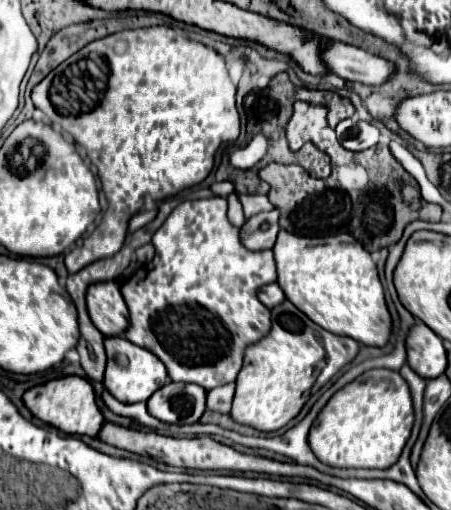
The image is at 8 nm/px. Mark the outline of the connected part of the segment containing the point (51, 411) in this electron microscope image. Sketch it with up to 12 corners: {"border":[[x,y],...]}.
{"border":[[86,378],[34,386],[24,404],[66,434],[96,438],[106,422]]}

